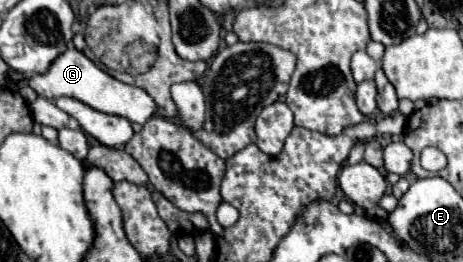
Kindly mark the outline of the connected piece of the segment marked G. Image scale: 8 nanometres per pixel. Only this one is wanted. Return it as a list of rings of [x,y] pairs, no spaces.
[[[69,48],[65,50],[49,68],[47,74],[35,74],[29,80],[29,86],[43,98],[61,98],[61,96],[71,96],[77,100],[83,100],[87,106],[99,110],[99,112],[107,112],[107,114],[115,114],[115,116],[123,116],[129,122],[137,122],[137,124],[145,124],[157,110],[155,100],[143,90],[143,88],[135,88],[129,84],[123,84],[119,80],[115,80],[113,76],[109,76],[107,72],[103,72],[101,68],[97,68],[83,52],[79,52],[77,48]]]

